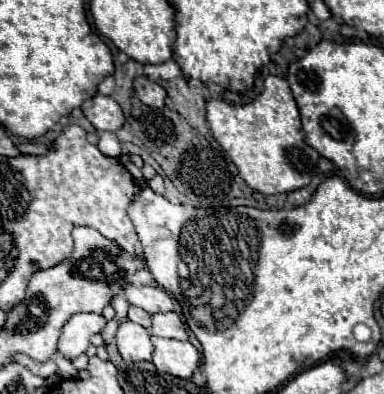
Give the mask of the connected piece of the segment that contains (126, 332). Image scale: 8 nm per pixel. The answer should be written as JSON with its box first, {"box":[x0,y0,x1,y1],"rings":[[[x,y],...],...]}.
{"box":[115,320,153,362],"rings":[[[125,320],[119,324],[115,340],[117,340],[117,350],[123,356],[123,360],[129,360],[129,362],[151,360],[153,344],[149,340],[149,330],[145,330],[143,326],[131,320]]]}

